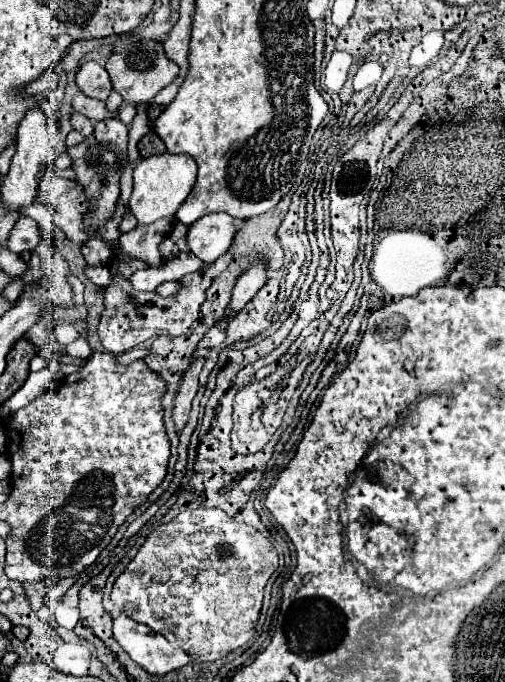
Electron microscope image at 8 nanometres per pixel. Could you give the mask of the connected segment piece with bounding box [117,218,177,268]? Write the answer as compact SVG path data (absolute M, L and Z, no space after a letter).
M175 218L157 220L147 226L135 226L131 232L121 234L117 260L137 258L137 260L145 260L145 264L151 268L161 268L163 260L161 260L157 246L163 238L167 238L171 234L175 224L177 224Z

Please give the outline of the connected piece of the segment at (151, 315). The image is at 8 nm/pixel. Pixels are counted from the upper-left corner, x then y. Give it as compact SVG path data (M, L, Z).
M111 270L111 274L113 282L103 288L103 314L99 320L99 338L107 352L123 354L155 336L183 336L199 318L199 308L205 302L201 274L187 274L187 278L181 278L175 296L167 298L159 296L155 290L139 292L125 276L119 276L119 272Z

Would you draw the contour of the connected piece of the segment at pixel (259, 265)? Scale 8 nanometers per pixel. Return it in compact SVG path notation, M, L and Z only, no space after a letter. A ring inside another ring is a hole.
M257 260L245 274L239 276L235 288L233 288L233 300L229 304L229 314L227 318L233 318L255 294L257 290L267 282L267 276L265 276L265 264L261 260Z

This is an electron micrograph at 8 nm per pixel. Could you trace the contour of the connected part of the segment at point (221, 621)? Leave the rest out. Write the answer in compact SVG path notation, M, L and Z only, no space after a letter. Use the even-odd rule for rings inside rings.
M195 508L177 514L171 522L155 528L137 556L127 564L111 590L113 604L163 634L173 646L185 650L191 660L213 662L249 642L261 612L263 588L277 570L277 550L261 532L229 518L221 508Z

